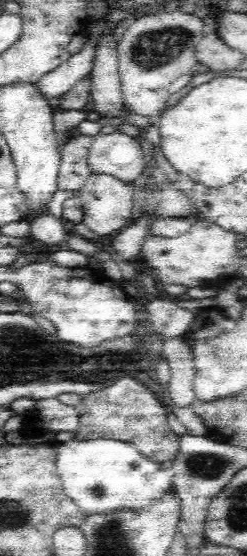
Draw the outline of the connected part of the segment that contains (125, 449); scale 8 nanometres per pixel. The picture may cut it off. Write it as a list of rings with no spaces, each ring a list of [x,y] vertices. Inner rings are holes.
[[[69,440],[55,442],[57,476],[65,486],[65,496],[75,500],[75,506],[87,518],[93,514],[111,514],[121,510],[145,510],[167,494],[173,486],[173,468],[163,468],[145,460],[133,444],[121,440]]]

